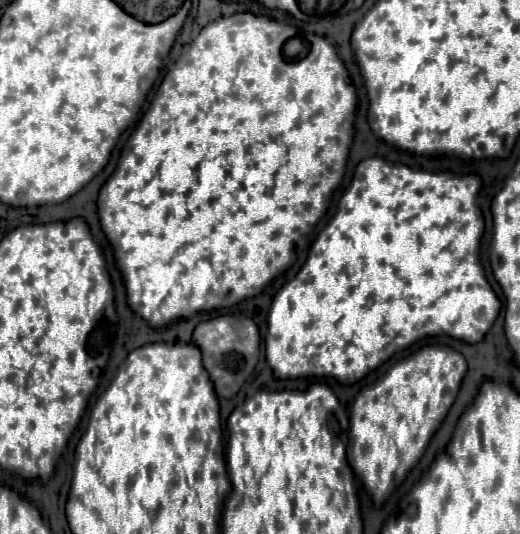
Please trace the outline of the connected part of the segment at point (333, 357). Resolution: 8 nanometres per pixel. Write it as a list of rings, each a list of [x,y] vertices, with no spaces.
[[[379,157],[363,159],[351,187],[339,199],[333,221],[317,235],[297,277],[273,299],[265,337],[265,357],[277,379],[333,377],[353,385],[393,357],[393,353],[425,339],[447,335],[479,343],[499,313],[499,299],[479,265],[483,217],[475,205],[479,177],[413,171]]]

